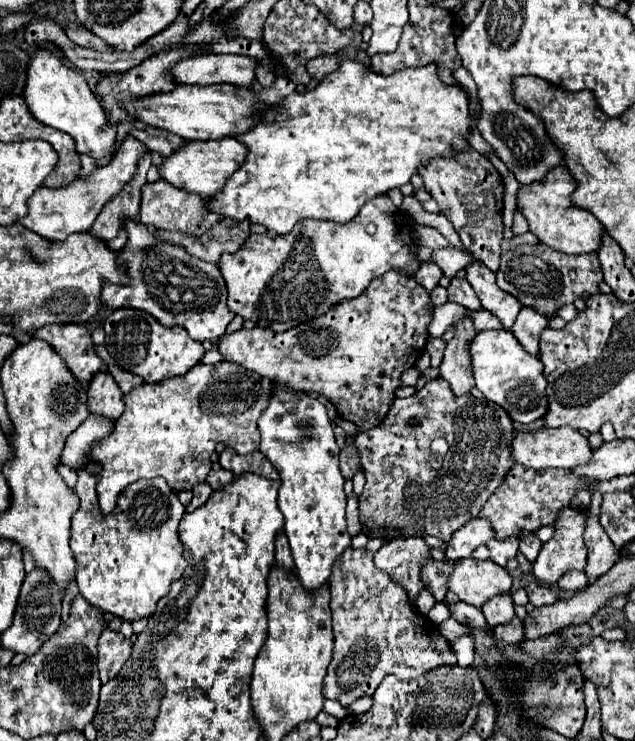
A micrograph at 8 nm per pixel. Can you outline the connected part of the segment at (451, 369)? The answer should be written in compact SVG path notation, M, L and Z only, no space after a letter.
M469 316L457 320L453 326L455 326L455 336L447 342L439 372L441 378L445 378L451 384L451 390L457 396L461 396L475 386L471 358L469 358L469 342L477 336L477 330Z

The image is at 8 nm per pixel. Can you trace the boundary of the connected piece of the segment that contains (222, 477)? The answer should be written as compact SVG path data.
M211 470L209 476L207 476L207 484L209 484L213 490L223 488L223 486L229 484L231 480L233 480L233 474L231 474L231 472L225 472L225 470Z

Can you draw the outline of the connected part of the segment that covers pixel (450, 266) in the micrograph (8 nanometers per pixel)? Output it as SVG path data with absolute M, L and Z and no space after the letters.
M447 246L447 248L437 248L431 254L431 260L437 262L443 268L443 274L447 278L455 278L455 274L459 270L463 270L469 262L479 261L472 256L465 256L459 248L455 246Z

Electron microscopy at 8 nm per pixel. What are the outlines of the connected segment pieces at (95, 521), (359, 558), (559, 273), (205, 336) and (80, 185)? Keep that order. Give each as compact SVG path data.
M95 464L79 470L75 486L81 504L71 520L71 550L77 562L79 592L89 604L121 620L135 622L149 618L155 614L157 602L169 594L171 584L189 566L177 536L185 506L165 480L153 478L127 486L123 498L119 498L119 508L103 516L95 494L95 472Z
M345 548L333 564L329 584L335 650L323 680L325 698L337 700L347 708L357 698L373 696L385 676L393 674L399 680L417 678L441 666L441 656L451 652L451 644L441 636L437 624L409 604L405 588L375 566L367 548Z
M539 242L535 246L529 246L529 244L519 244L511 250L505 250L501 254L501 266L497 270L497 286L509 294L513 294L517 300L523 302L523 306L529 306L533 310L537 310L539 314L543 314L545 318L553 318L557 308L563 306L563 304L571 304L575 302L577 298L587 298L589 294L593 292L599 292L599 284L603 280L603 272L601 272L601 266L599 266L599 258L595 252L591 254L575 254L575 256L569 256L569 254L563 254L555 248L549 248L547 244Z
M125 220L123 230L127 232L127 244L121 254L117 254L117 264L127 268L129 284L103 282L101 306L107 310L143 310L165 328L183 326L197 342L209 342L211 338L223 336L235 314L227 308L227 286L219 268L187 254L187 250L177 244L161 240L157 232L149 232L147 226L137 220Z
M127 136L123 140L123 144L119 146L117 154L113 156L109 166L97 168L93 174L89 174L87 178L75 178L69 186L65 188L37 188L31 198L27 200L27 216L23 216L23 220L19 220L21 226L25 226L27 230L43 236L45 240L55 240L61 242L65 240L69 234L75 232L87 232L93 224L93 220L97 218L97 214L101 212L101 208L117 194L121 192L121 188L133 178L135 174L135 166L137 160L147 154L149 150L135 140L133 136Z

